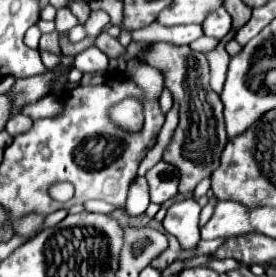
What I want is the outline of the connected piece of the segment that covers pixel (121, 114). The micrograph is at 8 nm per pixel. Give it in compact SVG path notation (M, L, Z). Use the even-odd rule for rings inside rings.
M125 99L125 101L121 101L117 107L111 109L111 117L113 117L113 121L117 121L123 129L137 131L137 129L141 129L141 119L143 119L141 103L139 103L139 101L133 101L133 99Z

